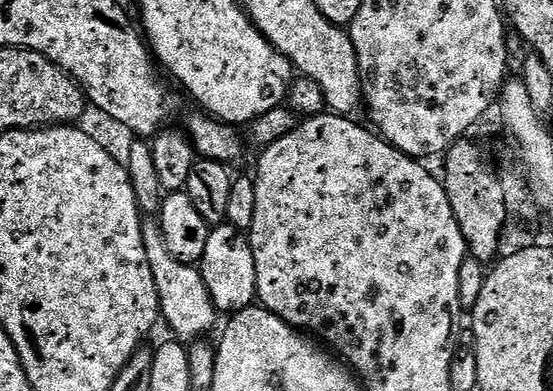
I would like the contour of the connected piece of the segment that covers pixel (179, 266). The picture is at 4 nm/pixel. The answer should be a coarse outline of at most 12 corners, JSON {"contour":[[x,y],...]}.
{"contour":[[155,217],[142,236],[163,325],[188,344],[218,311],[199,269],[170,256]]}

